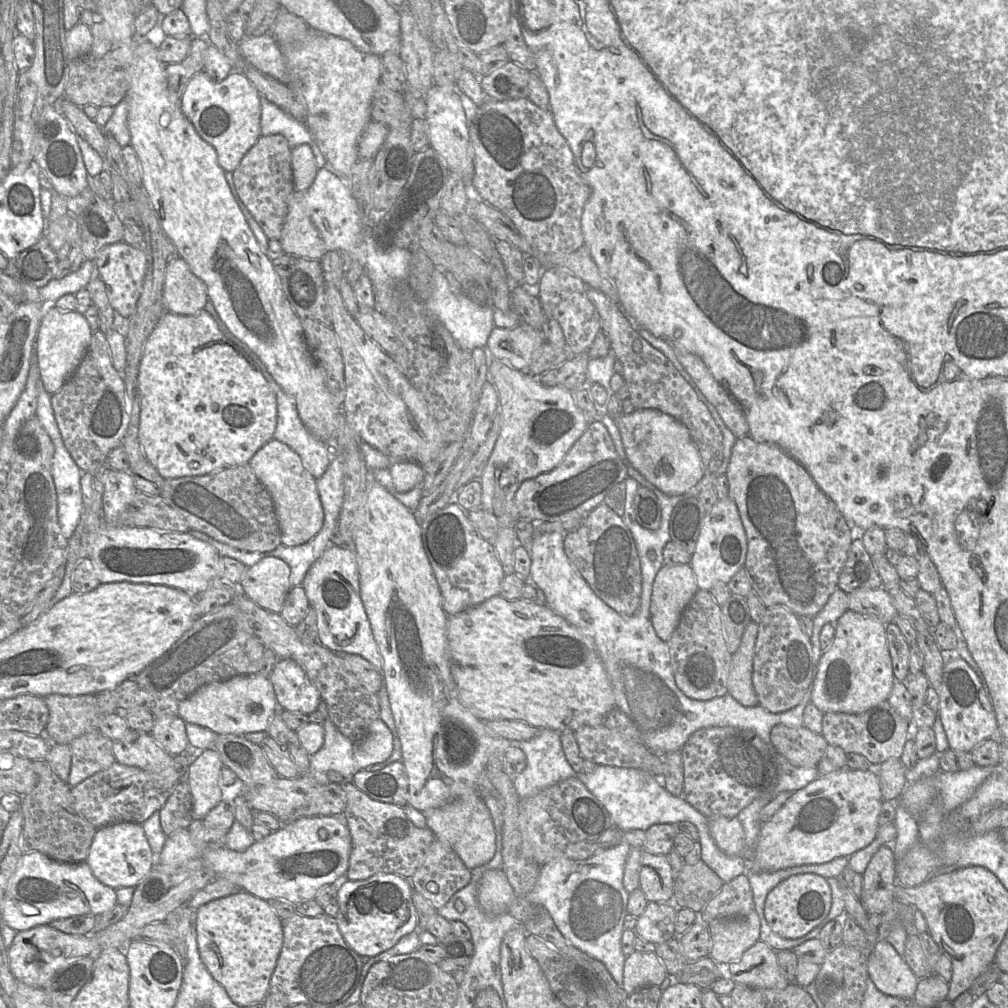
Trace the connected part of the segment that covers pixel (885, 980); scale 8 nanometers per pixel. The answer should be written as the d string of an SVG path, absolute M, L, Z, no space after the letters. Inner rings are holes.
M878 939L871 946L867 972L881 992L905 1000L913 999L918 978L887 940Z

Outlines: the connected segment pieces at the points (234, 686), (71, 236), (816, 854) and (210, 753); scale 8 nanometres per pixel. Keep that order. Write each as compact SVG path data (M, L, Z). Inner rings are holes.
M255 673L237 675L198 688L179 704L177 715L186 723L206 727L219 735L245 734L265 732L278 709L269 678Z
M89 187L74 197L52 192L52 206L49 216L51 223L59 225L71 246L81 249L87 260L94 261L99 252L108 245L123 241L124 224L113 205L97 195Z
M841 768L793 792L773 817L761 825L756 851L750 871L774 872L805 864L830 862L838 857L849 857L865 848L877 837L878 816L883 803L881 786L876 769L854 770Z
M214 747L198 751L190 764L187 783L192 795L192 820L202 819L215 807L227 792L219 786L223 764Z

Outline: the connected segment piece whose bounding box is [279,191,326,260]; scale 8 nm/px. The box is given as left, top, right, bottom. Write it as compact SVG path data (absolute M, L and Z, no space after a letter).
M295 191L289 200L279 242L284 253L321 260L326 247L302 204L301 194Z

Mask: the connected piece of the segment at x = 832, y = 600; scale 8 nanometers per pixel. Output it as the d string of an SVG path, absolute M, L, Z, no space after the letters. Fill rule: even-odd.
M836 588L835 591L828 598L823 608L812 618L813 629L810 635L810 643L812 647L812 654L814 658L814 671L816 672L817 663L823 651L820 648L820 631L825 624L835 622L848 609L848 594L843 590Z

